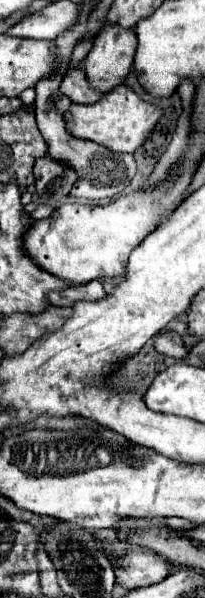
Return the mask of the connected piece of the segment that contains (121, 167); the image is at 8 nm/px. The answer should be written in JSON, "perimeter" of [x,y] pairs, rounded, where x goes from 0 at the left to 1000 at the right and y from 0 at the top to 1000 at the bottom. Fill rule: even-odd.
{"perimeter":[[[278,120],[239,130],[210,130],[171,151],[180,151],[180,167],[171,167],[171,194],[180,194],[180,211],[229,237],[229,254],[268,264],[268,268],[317,268],[327,274],[346,274],[376,288],[376,304],[356,308],[346,328],[366,331],[415,331],[415,334],[512,334],[512,331],[561,331],[580,324],[600,324],[600,318],[629,311],[639,298],[659,294],[659,268],[639,258],[561,258],[541,251],[522,251],[512,244],[483,244],[463,237],[434,234],[395,234],[346,227],[317,214],[307,214],[307,201],[278,191],[278,184],[259,184],[239,177],[239,161],[249,151],[278,151],[298,140],[307,124]]]}

